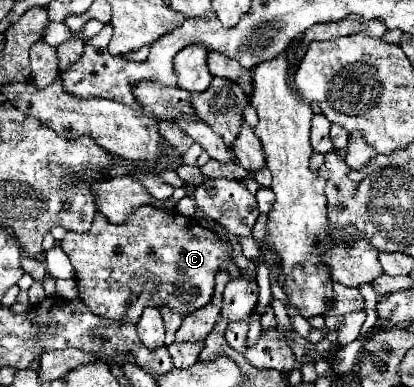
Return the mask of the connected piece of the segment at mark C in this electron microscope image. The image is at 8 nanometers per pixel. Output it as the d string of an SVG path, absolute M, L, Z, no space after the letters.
M139 208L131 220L123 226L113 226L101 212L95 214L93 224L87 232L65 232L61 240L61 248L69 256L75 268L75 282L79 288L79 298L83 304L97 316L123 320L135 324L147 306L167 304L179 314L187 316L193 310L205 306L213 296L213 276L219 268L225 268L231 276L239 272L239 268L229 258L229 248L221 242L217 234L199 226L195 218L181 216L175 210L159 210L159 208Z

